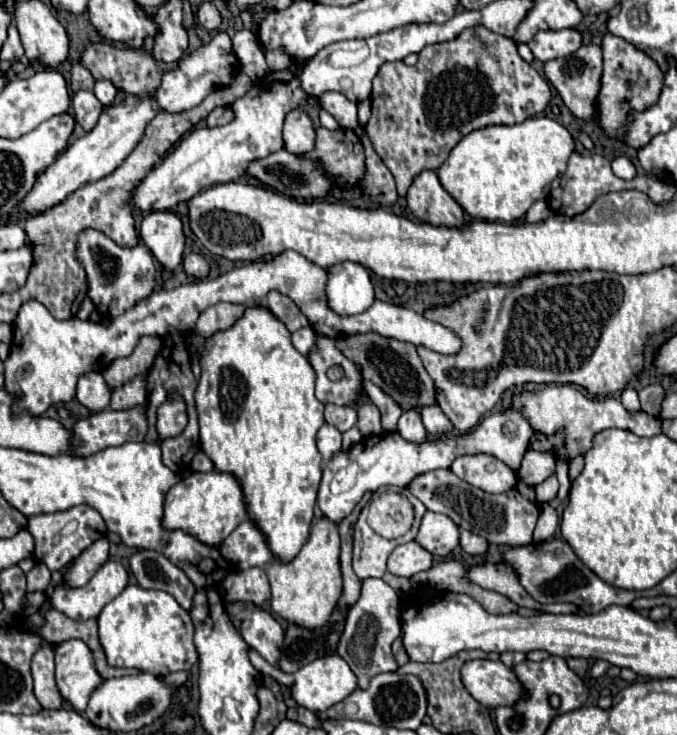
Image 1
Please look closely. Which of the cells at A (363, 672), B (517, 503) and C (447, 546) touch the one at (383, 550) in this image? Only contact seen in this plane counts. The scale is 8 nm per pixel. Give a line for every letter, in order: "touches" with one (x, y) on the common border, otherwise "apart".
A: touches (371, 577)
B: touches (417, 498)
C: touches (419, 524)

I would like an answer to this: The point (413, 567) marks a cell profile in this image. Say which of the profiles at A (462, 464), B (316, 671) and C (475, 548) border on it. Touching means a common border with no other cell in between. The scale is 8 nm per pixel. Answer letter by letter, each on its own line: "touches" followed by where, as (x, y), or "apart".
A: apart
B: apart
C: apart

